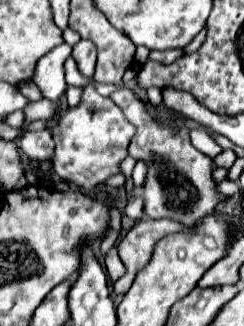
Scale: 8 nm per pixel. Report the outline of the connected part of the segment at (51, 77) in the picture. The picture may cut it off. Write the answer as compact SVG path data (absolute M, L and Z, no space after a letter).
M61 44L47 52L35 66L33 82L39 86L43 98L47 100L59 100L65 94L67 82L63 72L63 62L71 56L71 46Z

